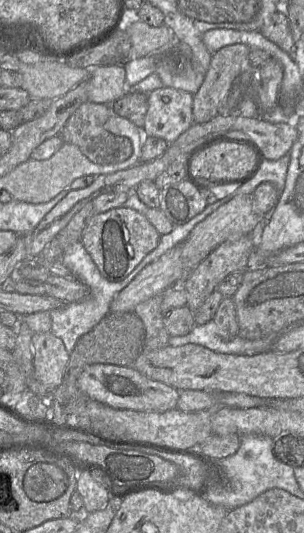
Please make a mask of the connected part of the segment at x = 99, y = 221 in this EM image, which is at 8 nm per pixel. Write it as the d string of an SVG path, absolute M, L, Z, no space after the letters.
M125 206L94 214L84 228L80 242L103 277L121 281L159 244L160 234L142 213Z

